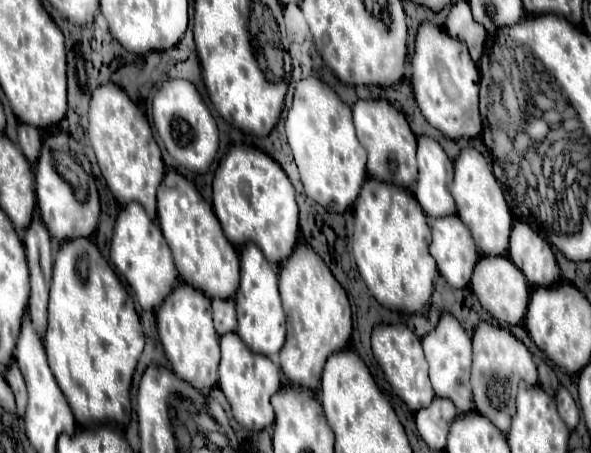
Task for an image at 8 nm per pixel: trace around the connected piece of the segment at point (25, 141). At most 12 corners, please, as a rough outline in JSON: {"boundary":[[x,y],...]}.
{"boundary":[[19,125],[19,147],[29,163],[39,157],[43,133]]}

